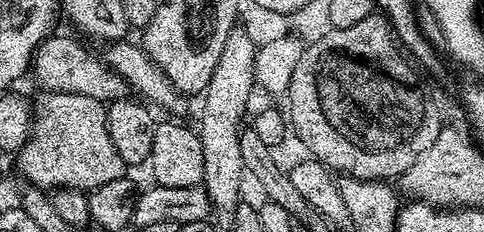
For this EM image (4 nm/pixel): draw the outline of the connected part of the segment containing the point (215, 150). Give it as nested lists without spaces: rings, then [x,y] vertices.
[[[243,26],[235,27],[225,42],[225,50],[221,50],[221,62],[217,62],[217,70],[213,70],[213,78],[205,93],[207,101],[203,104],[203,121],[197,124],[201,150],[205,154],[202,185],[206,188],[207,196],[211,199],[212,209],[216,213],[234,213],[241,203],[239,187],[243,184],[245,169],[239,137],[241,129],[244,127],[244,125],[242,126],[243,115],[247,112],[251,91],[257,88],[255,79],[256,51],[257,40],[254,40],[243,29]]]

